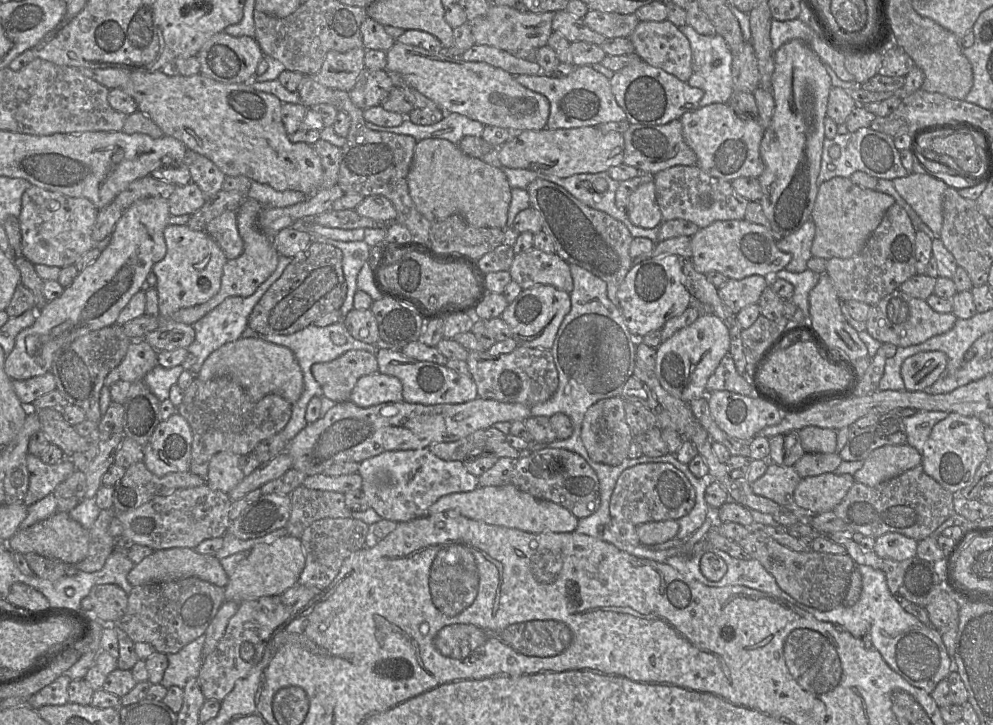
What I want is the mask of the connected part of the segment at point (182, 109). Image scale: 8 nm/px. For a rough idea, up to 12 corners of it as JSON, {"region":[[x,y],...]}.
{"region":[[132,70],[121,88],[226,176],[320,189],[282,102],[250,83]]}

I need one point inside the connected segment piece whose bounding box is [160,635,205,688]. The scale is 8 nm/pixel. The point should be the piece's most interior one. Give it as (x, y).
(185, 664)

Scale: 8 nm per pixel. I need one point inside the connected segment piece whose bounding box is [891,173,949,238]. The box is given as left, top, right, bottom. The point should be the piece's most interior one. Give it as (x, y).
(923, 193)

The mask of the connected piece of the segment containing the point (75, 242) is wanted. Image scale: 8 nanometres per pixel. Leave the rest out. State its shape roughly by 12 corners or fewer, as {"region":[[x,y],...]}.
{"region":[[31,185],[18,217],[23,257],[74,265],[94,247],[87,198]]}

